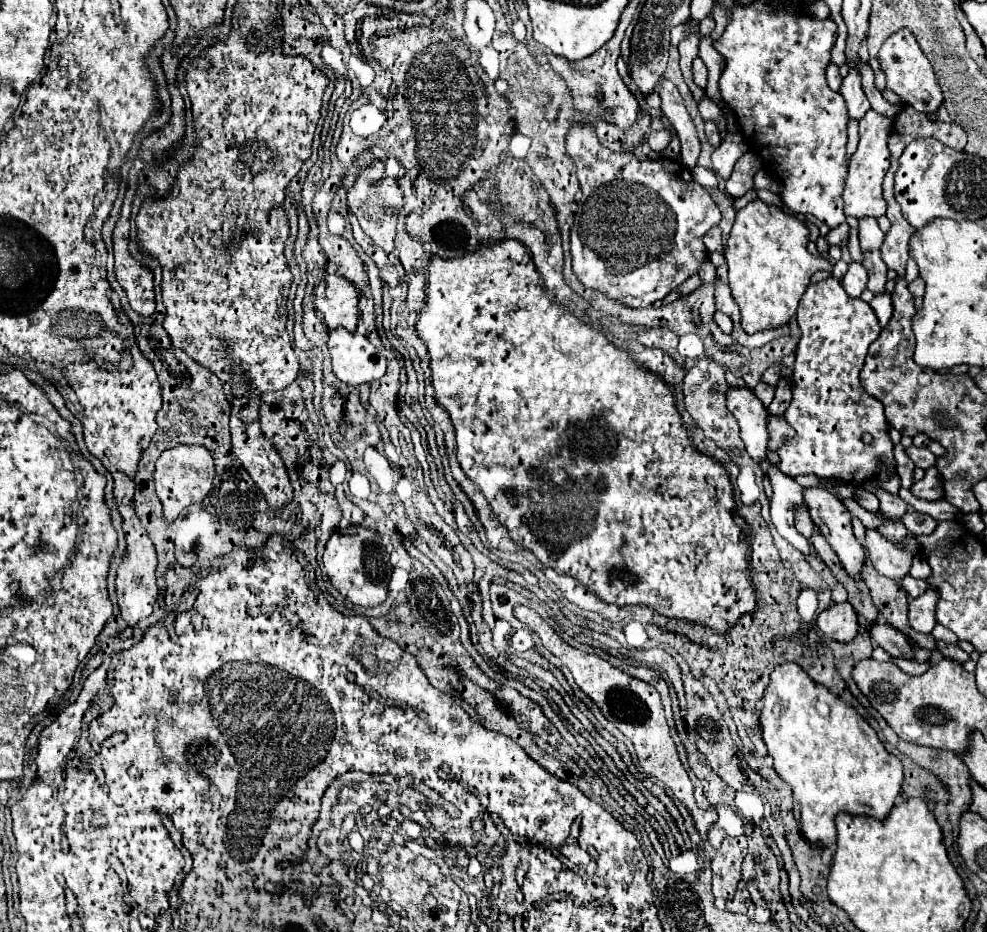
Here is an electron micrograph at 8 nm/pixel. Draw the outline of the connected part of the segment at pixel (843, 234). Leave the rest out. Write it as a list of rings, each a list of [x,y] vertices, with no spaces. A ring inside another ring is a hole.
[[[841,224],[839,228],[831,230],[825,240],[829,246],[847,246],[847,232],[849,232],[849,226],[847,224]]]

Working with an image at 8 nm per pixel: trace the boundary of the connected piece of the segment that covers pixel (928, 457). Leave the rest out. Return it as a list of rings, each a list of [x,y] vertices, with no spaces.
[[[911,446],[911,448],[907,448],[907,456],[915,462],[915,466],[919,466],[923,470],[927,470],[929,466],[935,466],[935,462],[937,462],[937,456],[927,446],[925,448]]]

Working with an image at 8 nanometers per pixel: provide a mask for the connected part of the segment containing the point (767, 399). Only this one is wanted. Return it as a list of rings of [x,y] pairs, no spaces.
[[[759,382],[755,388],[753,388],[755,396],[759,396],[759,400],[763,402],[763,406],[767,408],[773,400],[773,394],[775,394],[775,388],[771,384],[765,384],[765,382]]]

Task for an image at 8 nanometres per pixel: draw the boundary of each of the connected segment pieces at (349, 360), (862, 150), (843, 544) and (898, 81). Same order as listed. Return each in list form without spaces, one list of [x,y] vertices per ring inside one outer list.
[[[337,328],[329,332],[329,352],[333,358],[333,374],[351,386],[361,386],[361,384],[379,380],[385,374],[383,352],[379,352],[365,336],[357,332],[347,332],[345,328]]]
[[[869,110],[859,122],[859,148],[849,162],[849,172],[847,172],[845,188],[843,188],[843,202],[845,202],[847,216],[879,218],[887,210],[887,204],[881,194],[881,184],[889,170],[889,148],[887,148],[889,130],[891,130],[891,120],[875,110]]]
[[[805,488],[803,500],[809,508],[813,522],[819,526],[825,540],[837,552],[849,576],[859,578],[865,562],[865,552],[853,536],[849,510],[831,492],[823,488]]]
[[[903,28],[903,30],[897,30],[895,34],[891,34],[887,38],[887,42],[881,46],[881,50],[877,54],[877,60],[881,64],[881,70],[883,70],[885,78],[887,78],[887,88],[893,90],[895,94],[899,94],[903,104],[909,104],[923,114],[935,112],[941,106],[943,94],[941,94],[937,78],[935,78],[933,66],[927,60],[927,56],[923,54],[923,50],[917,44],[915,34],[911,30]]]

